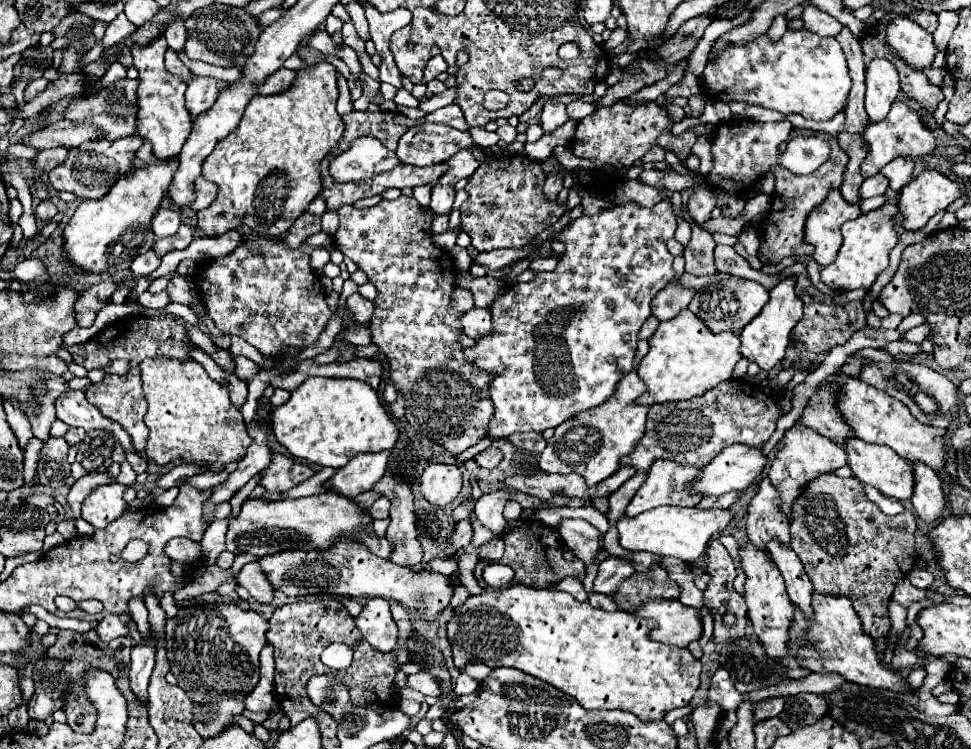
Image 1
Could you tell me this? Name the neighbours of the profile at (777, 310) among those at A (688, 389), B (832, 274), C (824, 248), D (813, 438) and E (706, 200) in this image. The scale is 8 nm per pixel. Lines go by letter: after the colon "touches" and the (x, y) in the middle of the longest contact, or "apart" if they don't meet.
A: touches (739, 346)
B: apart
C: apart
D: apart
E: apart

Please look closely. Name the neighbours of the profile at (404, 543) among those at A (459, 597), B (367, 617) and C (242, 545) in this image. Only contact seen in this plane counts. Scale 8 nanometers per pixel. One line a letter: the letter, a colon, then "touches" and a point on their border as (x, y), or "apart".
A: apart
B: apart
C: touches (393, 545)

